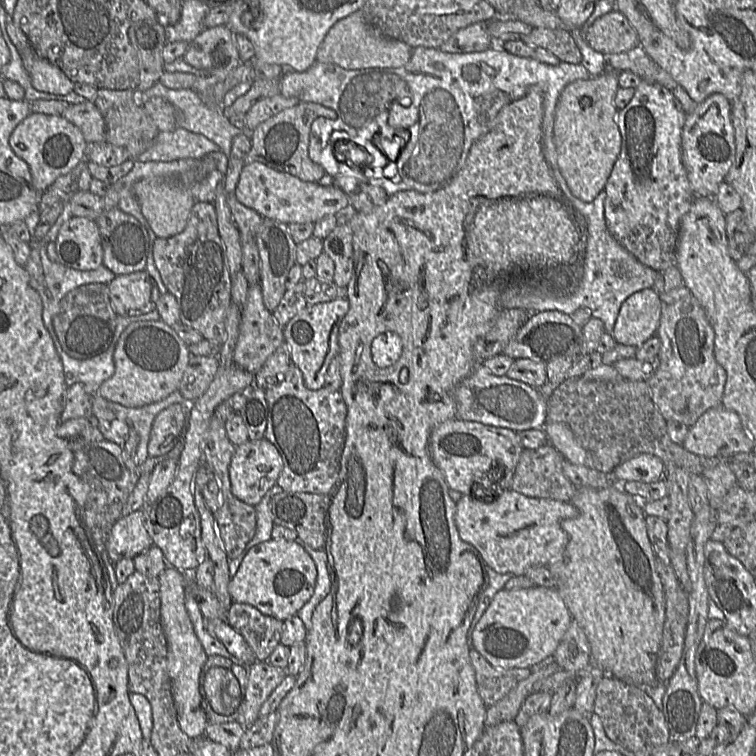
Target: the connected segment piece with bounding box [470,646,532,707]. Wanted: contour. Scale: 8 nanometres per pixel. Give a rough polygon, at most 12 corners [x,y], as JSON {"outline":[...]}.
{"outline":[[472,646],[470,660],[486,707],[532,674],[494,667]]}

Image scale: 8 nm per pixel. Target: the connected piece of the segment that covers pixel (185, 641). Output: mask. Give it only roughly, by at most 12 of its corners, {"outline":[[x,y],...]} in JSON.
{"outline":[[158,577],[177,719],[190,738],[208,726],[200,676],[208,659],[185,606],[186,580]]}

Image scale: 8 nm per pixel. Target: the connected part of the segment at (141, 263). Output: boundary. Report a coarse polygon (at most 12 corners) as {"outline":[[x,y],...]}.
{"outline":[[118,207],[95,221],[103,266],[143,271],[157,239],[146,221]]}

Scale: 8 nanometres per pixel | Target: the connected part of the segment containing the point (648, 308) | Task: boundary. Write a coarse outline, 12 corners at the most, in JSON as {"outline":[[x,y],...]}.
{"outline":[[652,288],[621,305],[613,338],[641,346],[656,334],[663,302]]}

